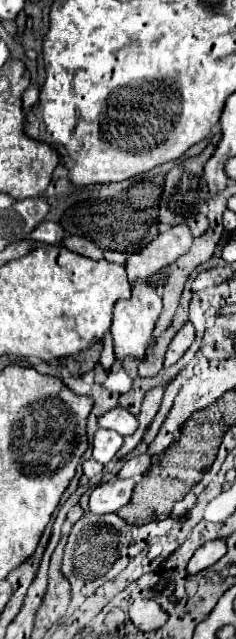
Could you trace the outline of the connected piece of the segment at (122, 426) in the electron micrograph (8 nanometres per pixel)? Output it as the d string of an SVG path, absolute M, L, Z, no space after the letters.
M116 406L112 410L108 410L104 416L98 418L100 428L108 428L108 430L116 430L120 436L130 436L136 432L138 428L138 420L134 414L130 414L126 408Z

